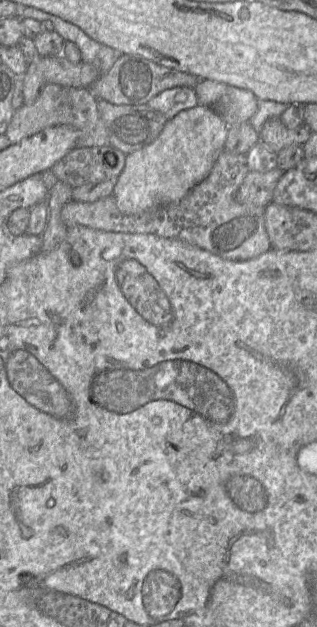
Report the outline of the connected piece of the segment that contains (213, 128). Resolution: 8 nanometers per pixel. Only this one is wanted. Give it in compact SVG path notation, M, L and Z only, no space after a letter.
M203 105L183 110L168 120L151 144L127 154L112 193L120 212L135 215L184 198L210 174L224 150L228 130L221 116Z

